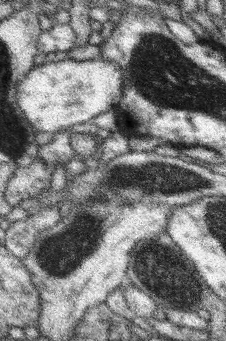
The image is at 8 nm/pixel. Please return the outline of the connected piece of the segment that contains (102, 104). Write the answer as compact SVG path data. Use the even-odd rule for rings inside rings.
M99 56L93 60L63 58L44 62L27 72L16 86L16 105L35 132L59 132L111 111L122 95L122 70Z

